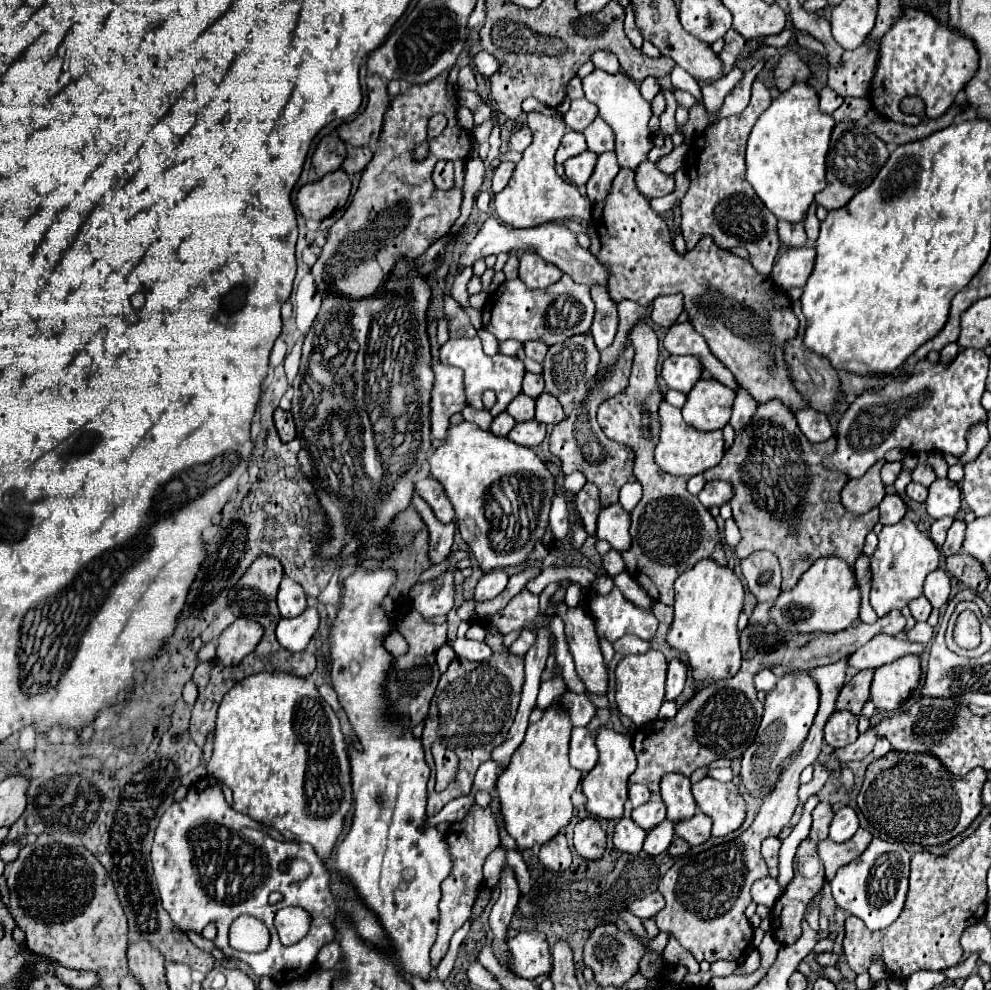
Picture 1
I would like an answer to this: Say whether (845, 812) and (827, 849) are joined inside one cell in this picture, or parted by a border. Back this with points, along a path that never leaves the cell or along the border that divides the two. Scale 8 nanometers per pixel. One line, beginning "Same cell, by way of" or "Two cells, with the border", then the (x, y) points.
Two cells, with the border (828, 837), (831, 840), (833, 840), (833, 842), (847, 842), (847, 840), (850, 840), (855, 835), (855, 832), (857, 832), (857, 830), (860, 828)

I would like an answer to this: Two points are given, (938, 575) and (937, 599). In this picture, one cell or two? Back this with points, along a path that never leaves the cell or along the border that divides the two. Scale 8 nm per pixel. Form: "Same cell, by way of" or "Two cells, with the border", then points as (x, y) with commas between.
Same cell, by way of (936, 587)

